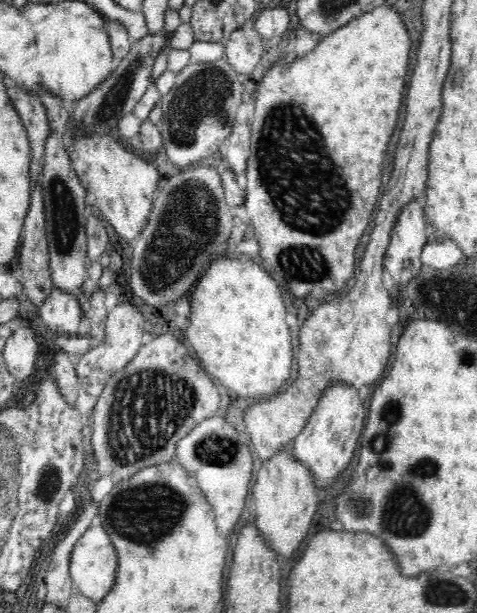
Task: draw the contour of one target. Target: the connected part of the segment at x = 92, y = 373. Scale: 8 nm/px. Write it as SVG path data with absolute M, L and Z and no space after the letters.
M121 303L111 313L107 313L105 335L100 338L99 344L90 354L85 355L83 361L80 359L75 367L81 390L85 389L87 393L95 397L102 394L112 374L121 371L133 359L133 356L137 355L142 346L143 323L145 319L141 317L139 309L129 303Z

